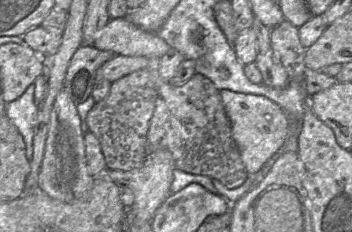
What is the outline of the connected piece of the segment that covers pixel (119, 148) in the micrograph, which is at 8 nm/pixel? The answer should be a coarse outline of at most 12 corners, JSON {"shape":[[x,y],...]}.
{"shape":[[160,58],[86,116],[106,168],[149,152],[227,189],[248,173],[219,90]]}

